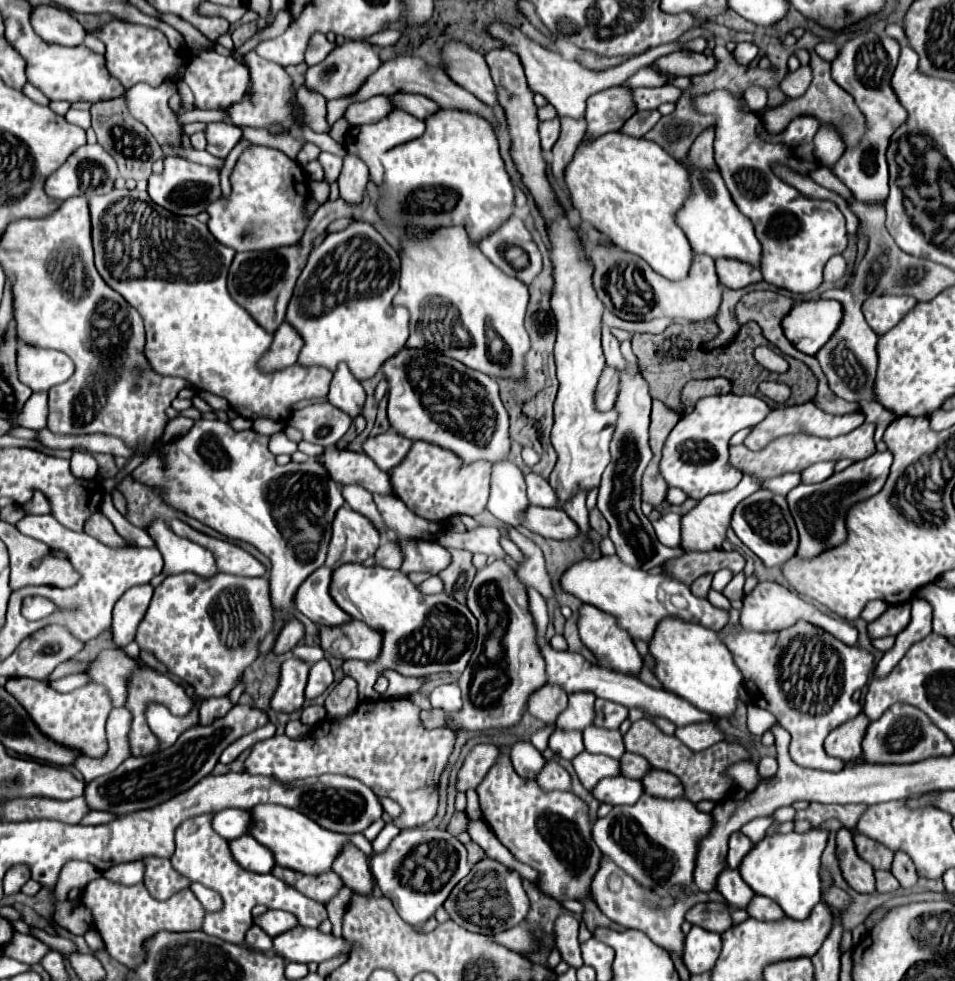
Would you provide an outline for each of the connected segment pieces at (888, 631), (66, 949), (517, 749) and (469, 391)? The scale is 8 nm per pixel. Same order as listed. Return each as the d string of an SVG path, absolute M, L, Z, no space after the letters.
M910 603L890 605L876 621L868 623L868 635L870 639L898 635L908 627L908 623L910 623Z
M30 927L30 935L36 937L36 939L40 939L50 949L56 949L60 953L72 953L72 951L76 951L76 945L72 941L68 941L64 937L58 937L58 935L50 935L50 933L46 933L46 931L38 929L38 927Z
M518 741L512 745L512 765L516 769L518 775L526 777L526 779L536 779L538 771L542 769L542 765L546 763L542 753L530 743L530 741Z
M402 349L382 367L390 383L388 421L392 431L410 441L430 441L458 453L464 465L474 461L498 463L510 453L508 413L498 395L498 383L466 365L428 349Z

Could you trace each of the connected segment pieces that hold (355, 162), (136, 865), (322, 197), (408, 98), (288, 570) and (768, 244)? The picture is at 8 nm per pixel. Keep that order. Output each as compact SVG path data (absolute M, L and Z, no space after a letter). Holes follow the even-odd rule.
M352 155L344 157L344 169L338 177L338 189L340 189L340 199L346 203L362 203L364 191L368 183L368 169L366 165Z
M132 861L132 863L114 865L112 869L108 869L108 871L102 873L102 877L106 877L108 881L122 883L122 885L142 883L142 875L144 875L144 865L142 865L142 861Z
M314 181L314 183L310 183L310 193L312 193L312 197L322 205L322 203L328 199L330 187L328 187L328 183L324 183L324 181Z
M394 93L394 95L388 95L390 101L394 101L394 109L402 109L418 119L424 119L432 113L436 113L440 107L430 101L428 97L424 95L410 95L410 93Z
M198 419L184 437L164 445L162 457L148 457L136 467L132 479L152 487L176 511L202 521L228 539L250 543L270 559L274 629L262 641L260 653L272 651L296 589L326 561L332 519L344 505L342 487L314 459L308 465L278 467L268 451L268 437L234 431L218 419ZM162 461L166 461L166 469L162 469Z
M712 91L696 99L696 109L718 115L714 159L736 207L754 225L754 233L762 245L760 271L764 281L792 293L814 291L822 283L826 261L842 253L848 245L842 211L832 201L804 197L772 173L770 163L776 155L790 155L790 143L784 143L784 135L766 133L762 119L748 111L738 97L726 91Z

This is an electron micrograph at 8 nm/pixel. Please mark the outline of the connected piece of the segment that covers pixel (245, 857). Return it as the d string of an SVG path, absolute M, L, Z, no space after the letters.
M238 837L238 841L228 841L228 845L230 853L234 853L234 859L244 869L254 873L270 873L276 865L270 849L260 845L254 837Z

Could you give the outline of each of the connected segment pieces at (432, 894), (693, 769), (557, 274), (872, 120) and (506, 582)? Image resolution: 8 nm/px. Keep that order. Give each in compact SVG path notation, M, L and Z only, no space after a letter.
M406 829L398 833L384 853L374 855L372 859L372 873L380 891L410 925L422 925L428 921L468 871L470 863L466 861L464 845L444 829Z
M650 719L634 721L628 733L624 735L624 745L630 753L638 753L646 757L654 769L674 773L684 785L684 797L692 803L698 803L702 799L708 799L714 803L722 801L730 793L730 789L736 787L736 783L726 775L726 769L740 761L752 761L752 753L746 747L742 747L740 743L728 743L728 741L720 741L710 749L694 753L676 735L662 733Z
M492 49L486 55L486 63L490 65L490 73L494 85L498 89L498 101L506 113L508 133L512 139L510 157L514 161L516 171L520 173L522 185L534 197L534 203L540 215L546 221L548 237L552 243L550 261L554 267L554 287L550 297L550 307L556 317L556 347L554 359L558 367L560 391L554 403L554 429L552 429L552 445L558 453L558 463L550 473L550 485L558 495L558 507L562 507L572 495L580 489L592 489L600 483L600 475L610 463L610 439L616 425L616 411L600 413L594 409L594 387L604 369L604 355L600 345L600 329L602 329L602 311L604 305L598 301L596 291L592 287L592 263L588 259L588 251L578 245L578 233L574 233L574 225L568 221L562 205L556 199L556 193L546 177L546 159L542 155L540 137L538 137L538 117L534 105L534 93L530 91L522 63L518 55L510 49Z
M872 31L862 33L842 45L836 59L832 61L832 79L848 91L860 111L866 115L866 133L856 149L846 151L836 165L832 167L832 173L852 191L852 195L868 205L880 203L888 197L888 163L886 163L886 147L890 143L890 135L906 121L906 111L898 103L894 91L892 91L892 73L898 63L900 43L888 35L876 35Z
M496 561L476 573L468 591L468 609L478 621L478 641L468 667L458 679L462 709L458 713L442 713L442 709L420 711L426 729L450 727L452 731L480 731L516 725L526 709L530 693L546 683L542 653L534 641L536 633L528 609L526 585L508 563Z

